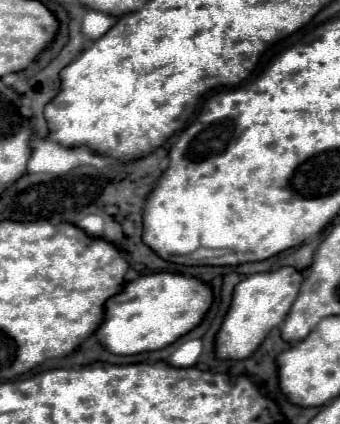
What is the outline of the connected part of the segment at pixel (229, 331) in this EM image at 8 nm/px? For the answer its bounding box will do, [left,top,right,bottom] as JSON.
[216,267,304,359]

